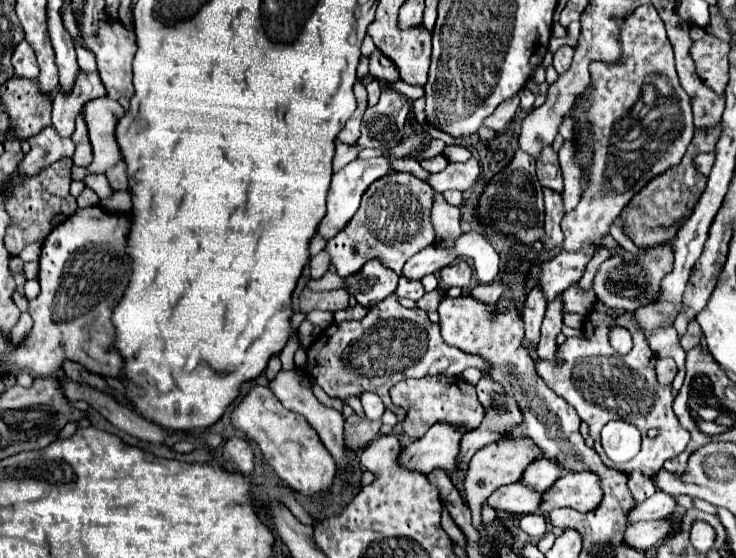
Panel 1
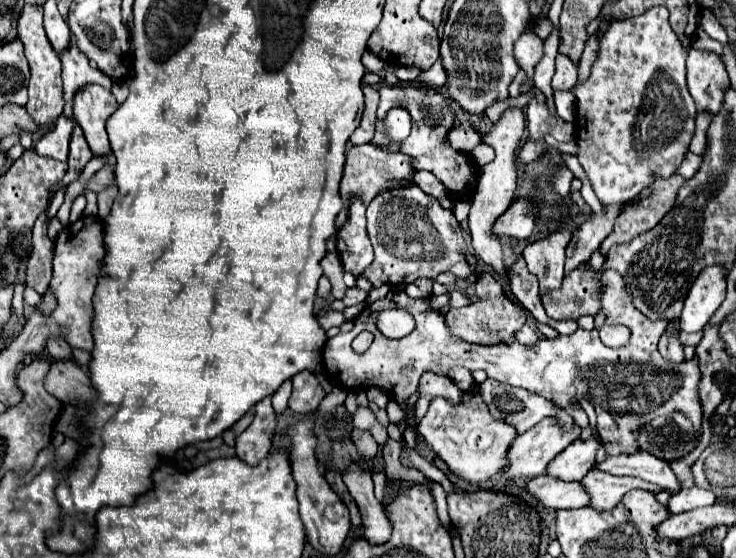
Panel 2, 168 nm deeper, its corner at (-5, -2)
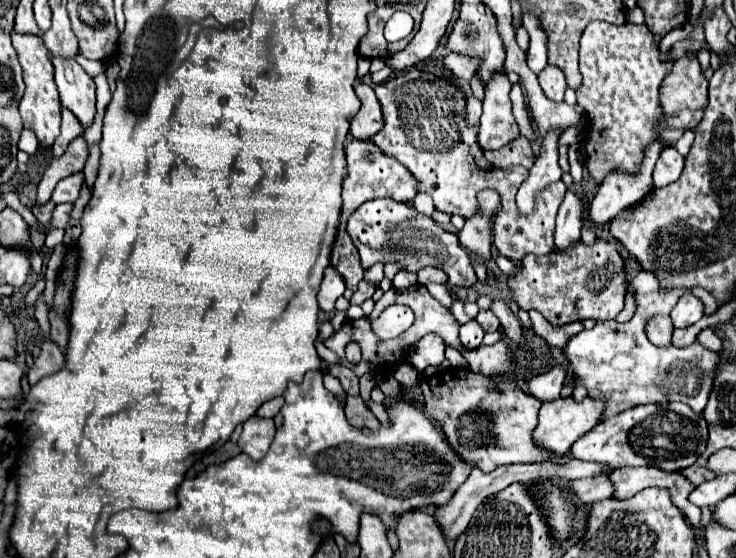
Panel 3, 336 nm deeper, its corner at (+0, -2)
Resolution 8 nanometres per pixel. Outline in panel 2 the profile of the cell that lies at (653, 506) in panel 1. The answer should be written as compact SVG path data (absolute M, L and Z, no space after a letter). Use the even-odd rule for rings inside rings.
M687 488L687 490L679 490L667 504L671 514L679 514L679 512L687 512L699 506L709 506L715 504L717 496L711 490L705 488Z

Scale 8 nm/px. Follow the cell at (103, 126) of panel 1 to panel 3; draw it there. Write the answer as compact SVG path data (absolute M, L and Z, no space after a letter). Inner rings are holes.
M52 58L54 80L60 92L60 102L66 106L84 128L94 122L96 116L96 86L76 60Z

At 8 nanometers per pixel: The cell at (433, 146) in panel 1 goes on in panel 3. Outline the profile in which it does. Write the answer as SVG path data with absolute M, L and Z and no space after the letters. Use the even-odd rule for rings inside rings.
M470 96L466 100L466 122L468 122L468 126L476 126L478 120L480 120L480 100Z

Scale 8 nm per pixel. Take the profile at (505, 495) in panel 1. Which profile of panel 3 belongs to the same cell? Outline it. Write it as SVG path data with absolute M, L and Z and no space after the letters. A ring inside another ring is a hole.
M594 476L594 478L584 478L584 480L574 480L568 488L568 492L578 498L580 504L592 504L604 498L610 498L614 488L608 480L608 476Z

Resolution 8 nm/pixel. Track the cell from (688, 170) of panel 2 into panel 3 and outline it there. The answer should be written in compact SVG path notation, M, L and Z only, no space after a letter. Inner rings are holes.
M664 148L654 168L654 186L660 188L672 184L676 178L680 178L682 168L684 168L684 156L680 156L676 148Z

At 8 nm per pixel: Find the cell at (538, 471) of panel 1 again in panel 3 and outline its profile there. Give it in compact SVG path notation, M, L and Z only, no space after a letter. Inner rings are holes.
M682 402L644 404L644 406L624 410L616 416L606 418L600 424L596 424L596 428L592 428L592 432L586 432L580 440L576 440L576 444L572 444L570 456L576 460L584 460L584 462L600 462L600 464L606 464L612 468L656 466L656 468L666 470L666 472L676 472L676 470L682 470L682 468L692 466L696 462L696 458L706 448L706 440L708 440L706 420L700 414L692 412L692 408L688 404L682 404Z

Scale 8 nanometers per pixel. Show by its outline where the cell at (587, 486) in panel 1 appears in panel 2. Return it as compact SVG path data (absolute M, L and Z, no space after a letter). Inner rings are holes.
M589 472L583 480L585 488L589 488L589 496L591 496L591 504L597 510L611 510L615 508L621 498L633 490L633 488L641 488L647 492L663 492L665 488L657 486L657 484L649 484L645 480L637 480L631 476L613 476L607 472Z

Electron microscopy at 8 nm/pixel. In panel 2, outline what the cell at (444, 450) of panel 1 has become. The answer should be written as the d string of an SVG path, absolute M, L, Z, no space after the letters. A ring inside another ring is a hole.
M477 386L463 392L461 404L451 404L447 398L433 398L427 414L417 424L417 432L457 476L475 484L489 480L497 472L503 472L503 468L509 464L507 450L517 436L517 430L511 424L491 416Z

